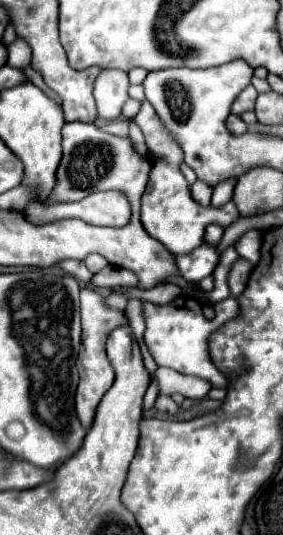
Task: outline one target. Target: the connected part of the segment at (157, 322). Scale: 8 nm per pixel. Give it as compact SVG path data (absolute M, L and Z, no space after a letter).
M181 294L163 306L145 302L145 322L147 322L145 344L151 352L151 356L155 358L157 366L167 366L167 368L177 370L179 374L203 378L203 380L211 382L211 386L215 386L215 388L225 388L227 378L211 362L207 338L211 336L211 332L215 332L219 326L223 326L225 322L229 322L231 318L235 318L239 314L239 304L235 298L227 298L227 300L219 302L217 308L219 310L217 310L215 318L207 320L201 311L201 304L193 296L187 296L187 294Z

